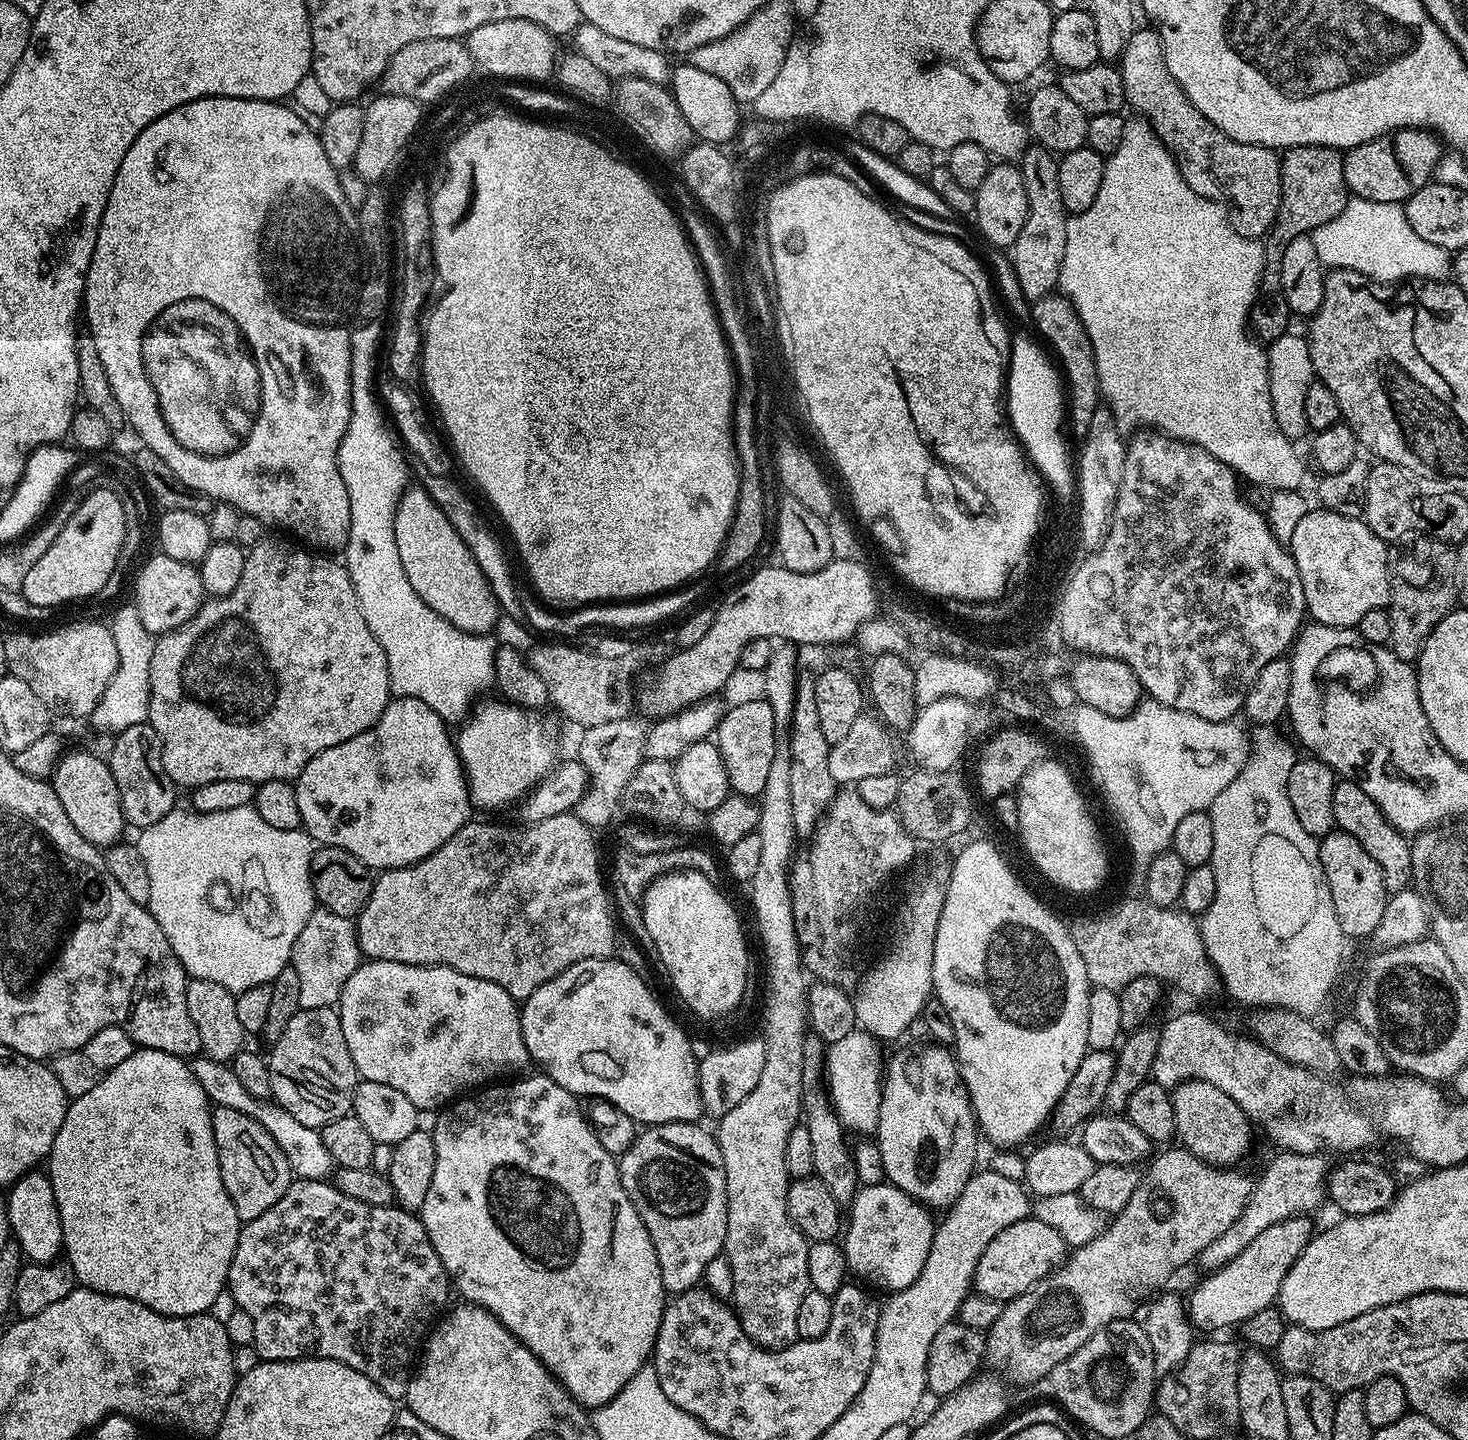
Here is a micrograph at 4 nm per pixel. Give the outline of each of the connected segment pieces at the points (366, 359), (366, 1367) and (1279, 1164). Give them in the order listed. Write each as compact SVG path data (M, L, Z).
M376 322L364 323L368 324L362 325L361 328L360 325L353 327L352 337L350 338L350 402L352 403L352 409L350 410L350 422L346 426L346 434L342 438L338 458L336 459L336 465L340 467L340 473L342 474L342 482L346 482L346 494L350 498L350 538L346 549L346 555L348 555L346 567L356 591L358 606L362 610L362 618L366 618L366 626L370 626L374 638L378 638L378 642L388 659L388 673L390 674L393 693L397 697L409 696L410 698L418 698L418 702L426 702L426 706L430 706L430 710L434 710L434 714L441 716L445 724L456 726L472 711L477 697L484 694L479 694L479 692L484 692L488 687L490 689L493 687L496 678L496 649L498 644L497 641L491 640L493 638L491 635L475 636L469 632L463 632L454 626L450 626L450 622L446 622L446 618L434 614L434 610L430 610L430 606L426 606L426 602L422 602L422 598L418 598L418 594L414 594L414 586L410 586L410 578L406 578L406 570L402 570L402 562L398 558L398 546L394 546L394 514L400 497L404 495L410 484L410 481L408 481L408 476L410 480L410 464L408 468L407 462L404 461L406 452L402 447L402 441L382 403L381 397L378 395L378 361L382 356L382 330L380 334L380 328L376 325Z
M299 1178L293 1179L286 1194L282 1194L282 1198L278 1198L278 1202L274 1202L274 1206L266 1210L266 1214L258 1214L258 1218L247 1221L241 1227L226 1285L228 1292L233 1295L236 1307L246 1310L246 1314L250 1314L254 1321L252 1344L261 1361L337 1360L358 1370L358 1374L366 1374L366 1378L370 1378L370 1382L374 1382L374 1386L378 1386L378 1390L382 1390L382 1394L389 1396L393 1402L403 1401L408 1395L408 1383L412 1380L414 1365L418 1360L418 1349L423 1345L426 1333L433 1327L434 1321L441 1315L440 1307L448 1300L448 1288L450 1292L449 1274L442 1266L419 1215L399 1206L367 1205L366 1202L340 1192L335 1183L328 1180Z
M1283 1150L1277 1151L1275 1153L1277 1156L1273 1158L1272 1161L1269 1162L1268 1165L1264 1168L1264 1173L1261 1174L1260 1180L1258 1179L1253 1183L1252 1193L1250 1194L1250 1198L1246 1202L1246 1206L1242 1210L1242 1214L1237 1218L1234 1222L1234 1226L1230 1226L1230 1230L1223 1231L1222 1234L1218 1234L1218 1238L1214 1238L1214 1242L1210 1242L1210 1246L1206 1246L1206 1250L1202 1250L1198 1257L1198 1264L1201 1264L1202 1267L1208 1268L1204 1270L1215 1270L1221 1268L1224 1264L1229 1264L1230 1261L1235 1258L1239 1252L1242 1250L1246 1250L1246 1246L1250 1246L1250 1242L1254 1242L1254 1238L1258 1238L1258 1234L1262 1234L1262 1230L1266 1230L1266 1226L1274 1226L1278 1222L1282 1222L1283 1220L1288 1220L1291 1216L1296 1216L1299 1214L1312 1214L1312 1211L1315 1210L1316 1207L1319 1206L1320 1203L1325 1203L1326 1200L1326 1185L1328 1182L1328 1178L1330 1175L1330 1163L1328 1164L1329 1157L1324 1154L1317 1154L1315 1152L1286 1152Z

